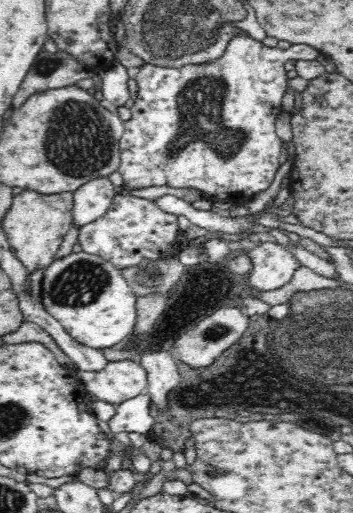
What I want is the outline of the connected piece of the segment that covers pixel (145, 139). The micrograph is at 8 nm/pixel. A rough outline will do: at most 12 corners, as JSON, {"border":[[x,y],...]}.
{"border":[[244,32],[223,57],[145,63],[119,142],[130,194],[269,188],[288,60]]}

